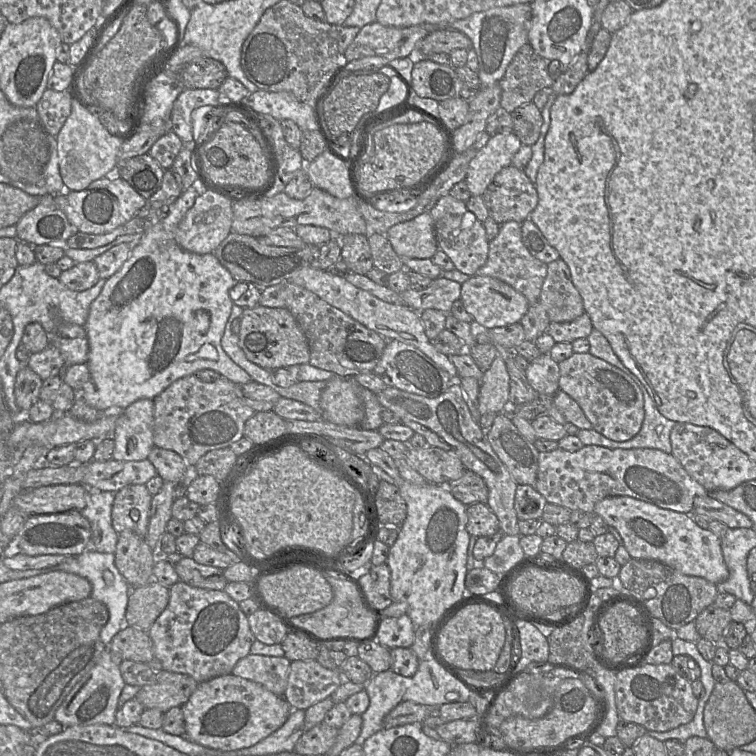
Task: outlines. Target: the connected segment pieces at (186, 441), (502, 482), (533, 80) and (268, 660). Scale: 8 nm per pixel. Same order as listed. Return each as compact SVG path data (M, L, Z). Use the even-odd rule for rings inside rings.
M195 375L177 379L154 399L153 441L159 448L179 454L189 465L194 467L207 452L229 447L244 436L246 421L256 412L240 398L240 386L220 377L214 382L203 382Z
M454 383L435 398L387 386L377 393L376 397L383 408L391 410L399 416L402 424L422 435L428 445L454 452L466 470L482 477L488 487L487 505L498 518L500 530L504 535L520 535L518 517L514 508L518 484L492 449L486 437L486 431L473 419L461 385Z
M529 43L518 50L499 81L502 111L512 113L522 105L532 102L535 94L541 89L552 87L555 80L549 73L548 64L549 61L539 56Z
M248 654L241 658L231 673L261 684L278 696L283 696L288 682L291 661L285 656Z

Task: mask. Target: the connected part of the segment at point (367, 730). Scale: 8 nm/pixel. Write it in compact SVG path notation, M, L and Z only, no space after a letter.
M391 669L373 675L365 684L369 706L361 715L362 729L355 743L362 745L383 728L385 716L403 701L403 695L411 685L412 677L404 677Z

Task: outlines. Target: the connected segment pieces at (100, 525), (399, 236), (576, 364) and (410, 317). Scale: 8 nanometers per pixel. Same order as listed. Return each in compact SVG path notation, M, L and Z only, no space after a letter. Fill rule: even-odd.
M90 491L89 502L81 514L90 522L92 535L86 551L115 553L119 533L112 524L115 492Z
M430 212L392 226L385 235L399 257L432 259L438 250Z
M589 352L573 353L559 364L559 389L574 399L593 429L615 441L630 440L644 420L644 399L640 387L619 368Z
M316 266L301 269L289 281L316 294L331 306L352 317L366 328L375 331L384 339L399 340L416 347L446 371L450 377L459 377L457 369L449 357L439 352L434 347L432 340L426 336L419 312L406 305L395 305L382 301L369 292L352 285L343 275L334 271L324 271Z

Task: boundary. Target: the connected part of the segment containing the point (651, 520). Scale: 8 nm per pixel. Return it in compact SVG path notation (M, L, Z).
M609 496L596 503L594 514L619 532L632 558L655 560L684 575L701 577L714 584L729 576L721 538L709 529L699 527L687 513L663 509L629 496Z

